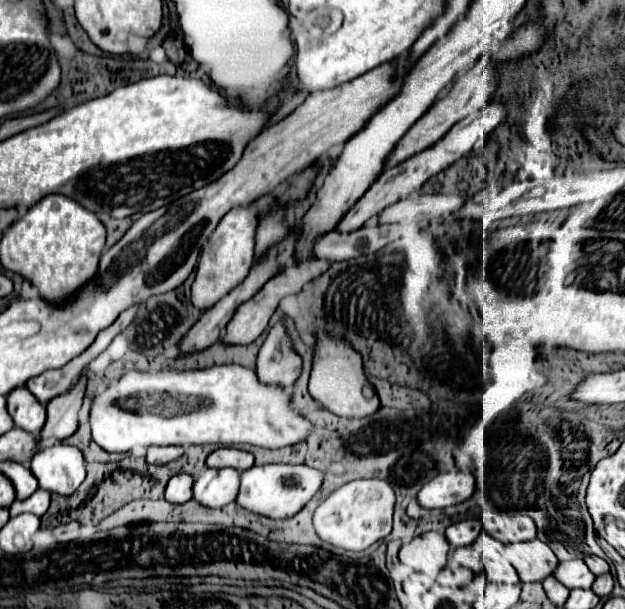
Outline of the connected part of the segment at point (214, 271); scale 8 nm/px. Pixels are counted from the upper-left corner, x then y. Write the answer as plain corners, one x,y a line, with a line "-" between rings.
237,206
227,212
211,234
207,246
203,248
197,274
191,286
191,300
197,308
209,308
217,300
221,300
237,282
245,280
255,256
255,230
257,230
257,214
249,206

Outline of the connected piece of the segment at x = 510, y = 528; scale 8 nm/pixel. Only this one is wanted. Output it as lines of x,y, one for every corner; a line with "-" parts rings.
485,504
481,510
483,510
481,512
483,528
499,542
509,544
509,542
525,542
535,538
537,530
529,516
523,514
509,516
505,512
497,512
491,504

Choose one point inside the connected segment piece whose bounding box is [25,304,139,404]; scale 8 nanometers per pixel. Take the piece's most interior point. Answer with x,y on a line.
52,383

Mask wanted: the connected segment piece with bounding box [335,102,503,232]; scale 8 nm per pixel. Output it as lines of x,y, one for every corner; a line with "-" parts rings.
493,102
493,104
489,104
487,108
483,108
483,110
479,110
479,112
473,112
473,114
469,114
467,118
463,118
461,122
453,124
451,130
449,130
437,144
433,144
433,146
429,146
427,150
423,150
423,152
419,152
419,154
415,154
415,156
411,156
411,158
399,162
399,164
393,166
393,168
385,168
385,170
381,172
381,176
377,178
377,182
375,182
375,184
359,198
359,202
341,218
341,222
337,224
335,230
339,230
339,232
353,232
353,230
365,226
365,222
367,222
369,218
377,216
383,208
387,208
387,206
395,204
397,200
409,196
411,192
419,190
431,176
439,174
441,170
445,170
447,166
451,166
453,162
457,162
459,158
463,158
467,152
471,152
473,146
475,146
481,138
485,138
501,120
503,120
503,108
501,108
497,102

